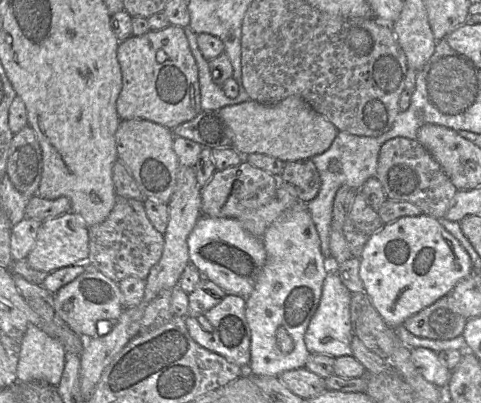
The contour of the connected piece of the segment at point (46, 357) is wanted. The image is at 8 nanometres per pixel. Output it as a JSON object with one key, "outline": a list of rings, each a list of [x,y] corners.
{"outline":[[[28,323],[17,366],[18,381],[40,381],[57,386],[62,377],[65,355],[60,342]]]}

